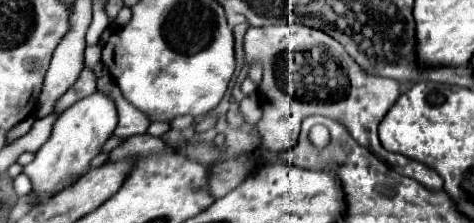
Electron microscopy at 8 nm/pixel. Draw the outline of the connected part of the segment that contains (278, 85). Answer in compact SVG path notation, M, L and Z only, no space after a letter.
M291 23L249 27L245 33L245 61L263 63L263 81L259 85L263 117L257 123L257 131L263 139L263 147L269 151L279 153L283 149L293 149L299 139L301 121L309 115L323 115L341 123L357 143L383 159L383 163L399 175L411 177L433 191L443 187L443 179L433 169L415 159L385 151L379 143L377 127L389 107L403 93L401 85L393 79L365 75L345 49L327 33Z

